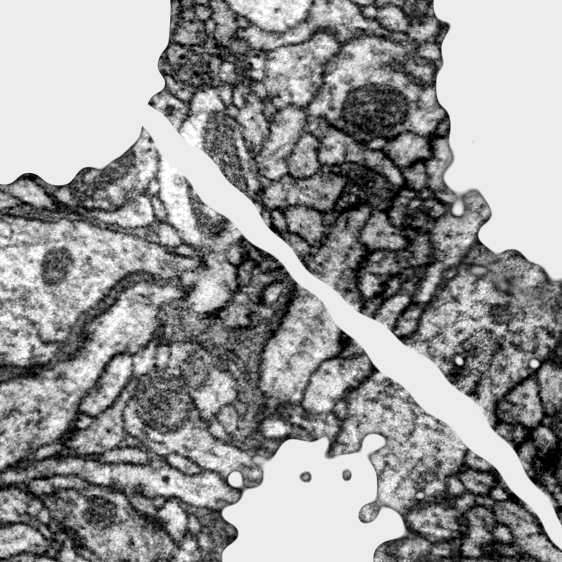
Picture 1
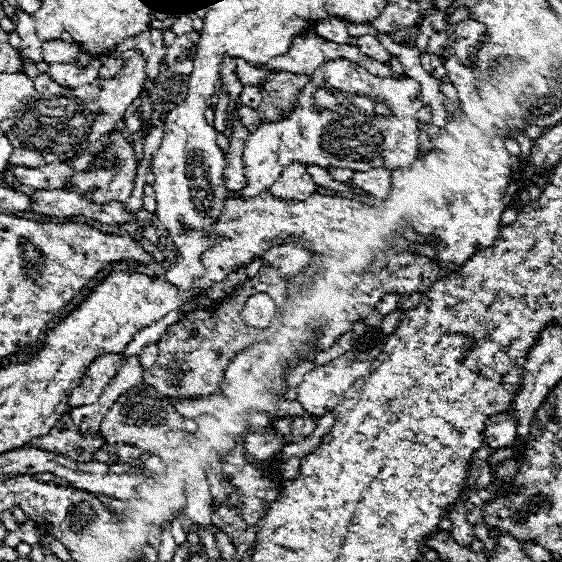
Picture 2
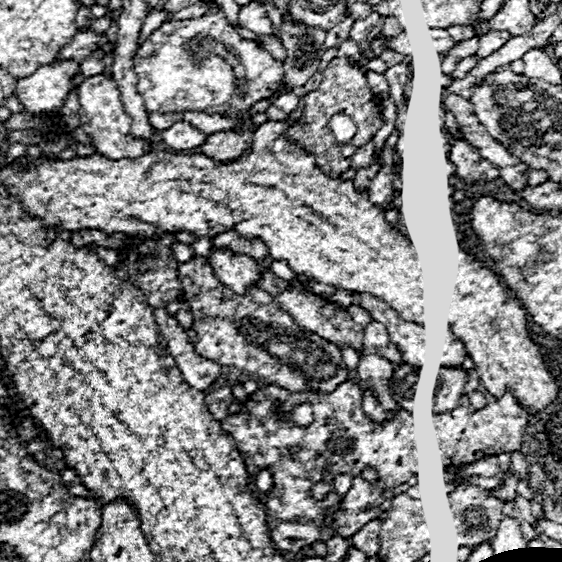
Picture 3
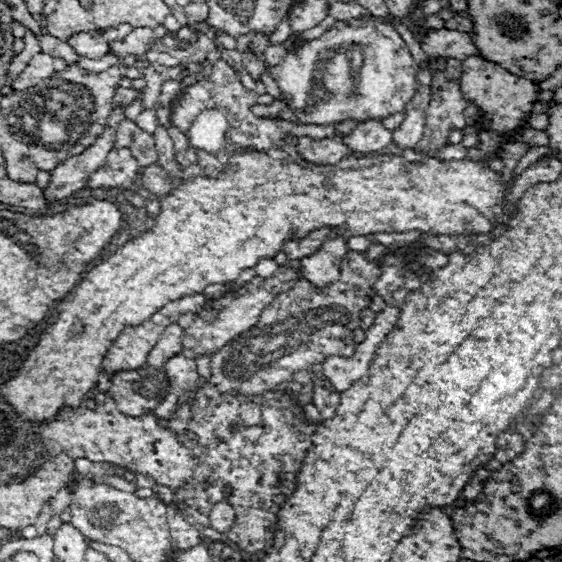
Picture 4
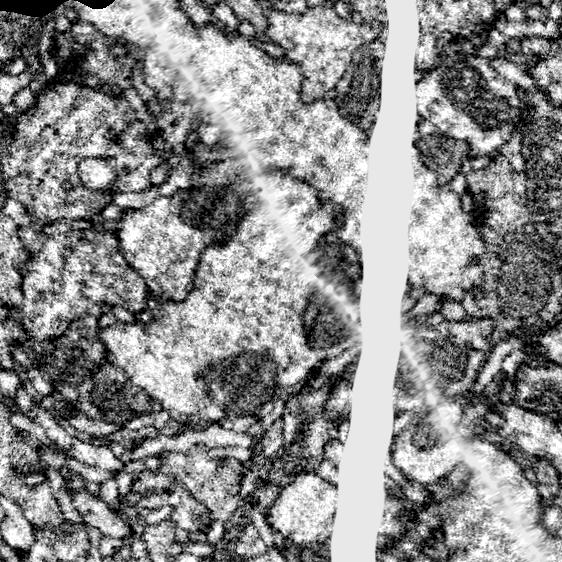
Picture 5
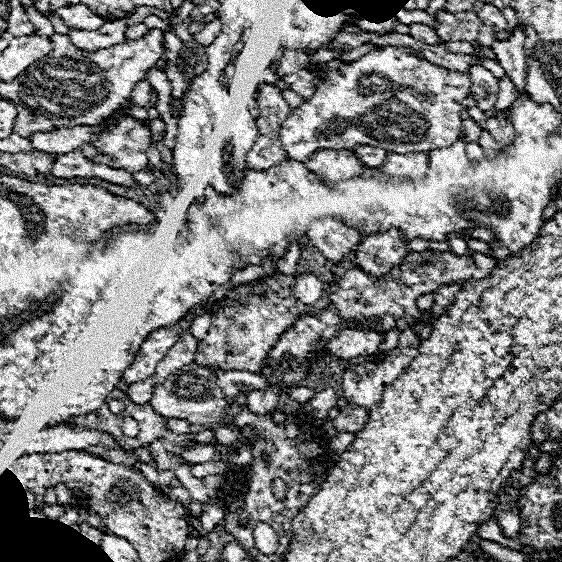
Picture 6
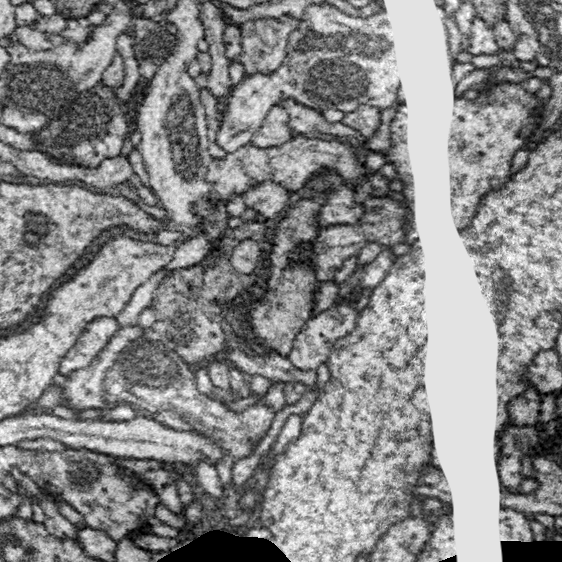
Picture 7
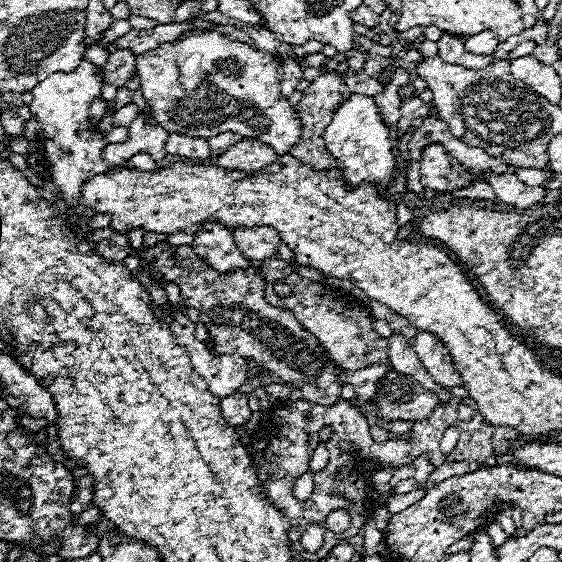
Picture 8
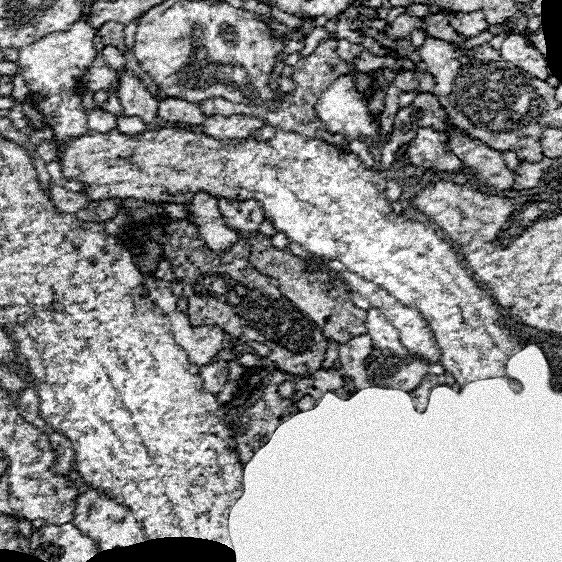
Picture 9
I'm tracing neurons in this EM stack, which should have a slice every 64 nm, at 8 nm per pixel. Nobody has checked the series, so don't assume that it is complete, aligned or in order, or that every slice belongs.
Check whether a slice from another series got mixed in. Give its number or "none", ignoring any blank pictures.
5

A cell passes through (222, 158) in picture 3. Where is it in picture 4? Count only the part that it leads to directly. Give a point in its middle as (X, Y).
(326, 152)

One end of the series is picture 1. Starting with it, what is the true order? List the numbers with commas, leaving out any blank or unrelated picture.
1, 7, 2, 6, 8, 9, 4, 3

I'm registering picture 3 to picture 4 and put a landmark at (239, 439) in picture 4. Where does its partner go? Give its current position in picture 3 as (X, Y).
(309, 440)

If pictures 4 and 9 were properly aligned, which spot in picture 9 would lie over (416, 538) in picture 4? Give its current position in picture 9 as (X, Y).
(119, 505)

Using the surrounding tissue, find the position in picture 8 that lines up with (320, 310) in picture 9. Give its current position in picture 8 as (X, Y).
(338, 335)

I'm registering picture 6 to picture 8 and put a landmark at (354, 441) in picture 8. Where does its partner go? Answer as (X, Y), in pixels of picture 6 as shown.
(229, 439)

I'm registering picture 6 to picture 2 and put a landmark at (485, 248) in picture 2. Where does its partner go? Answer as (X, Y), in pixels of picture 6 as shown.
(527, 245)

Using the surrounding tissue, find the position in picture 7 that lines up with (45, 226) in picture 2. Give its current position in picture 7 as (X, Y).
(41, 189)

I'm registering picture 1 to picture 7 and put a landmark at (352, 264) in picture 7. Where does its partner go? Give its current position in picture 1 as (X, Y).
(391, 290)

